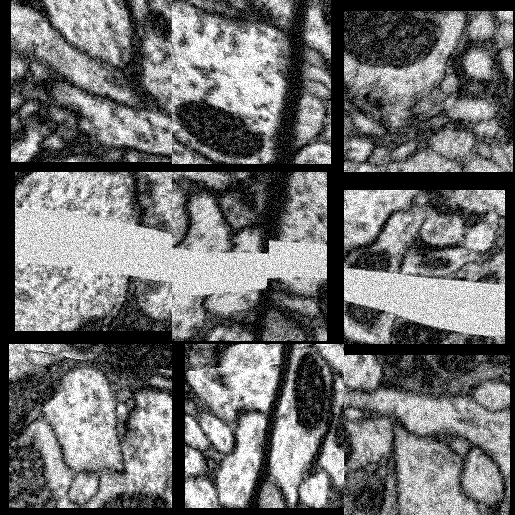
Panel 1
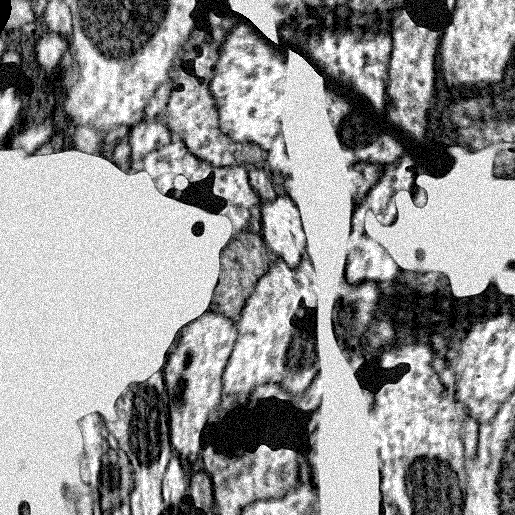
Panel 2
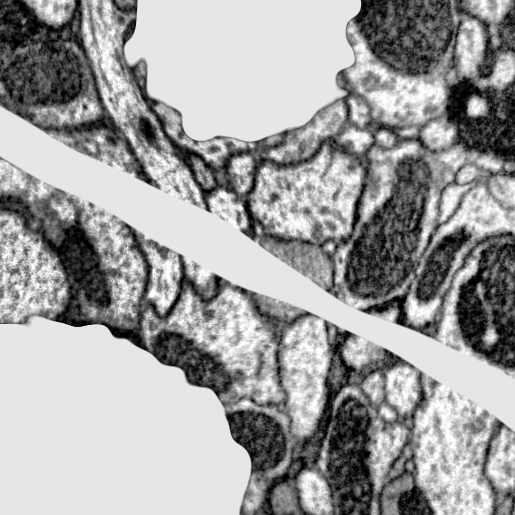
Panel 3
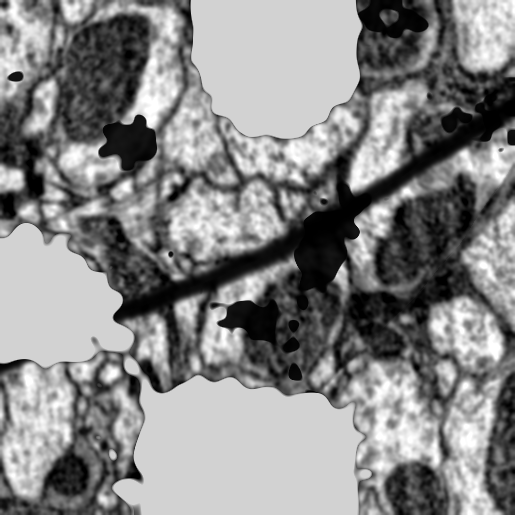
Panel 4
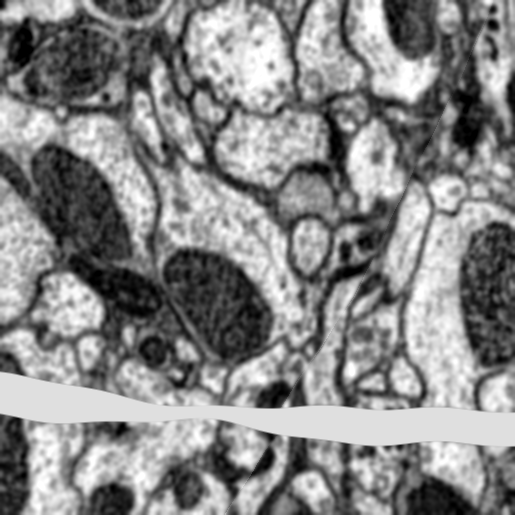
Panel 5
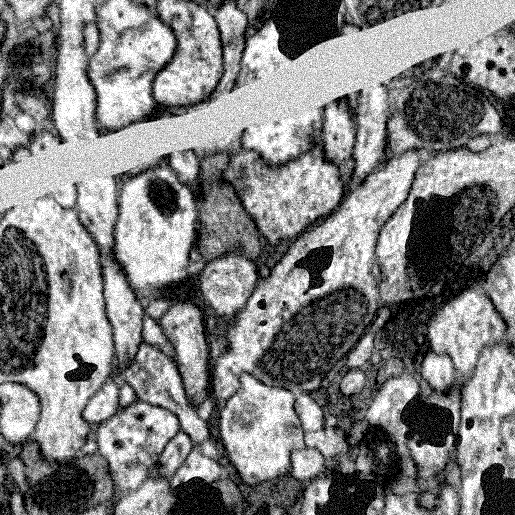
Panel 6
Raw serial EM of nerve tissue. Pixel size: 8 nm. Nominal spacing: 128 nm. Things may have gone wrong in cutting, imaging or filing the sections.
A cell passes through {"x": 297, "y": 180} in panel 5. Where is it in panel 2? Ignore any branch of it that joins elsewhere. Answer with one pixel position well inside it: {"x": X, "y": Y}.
{"x": 229, "y": 280}

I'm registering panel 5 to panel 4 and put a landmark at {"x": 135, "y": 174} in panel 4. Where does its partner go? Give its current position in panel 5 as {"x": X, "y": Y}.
{"x": 381, "y": 102}

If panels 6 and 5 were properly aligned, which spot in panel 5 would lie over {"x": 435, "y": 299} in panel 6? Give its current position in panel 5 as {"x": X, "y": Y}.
{"x": 92, "y": 267}

